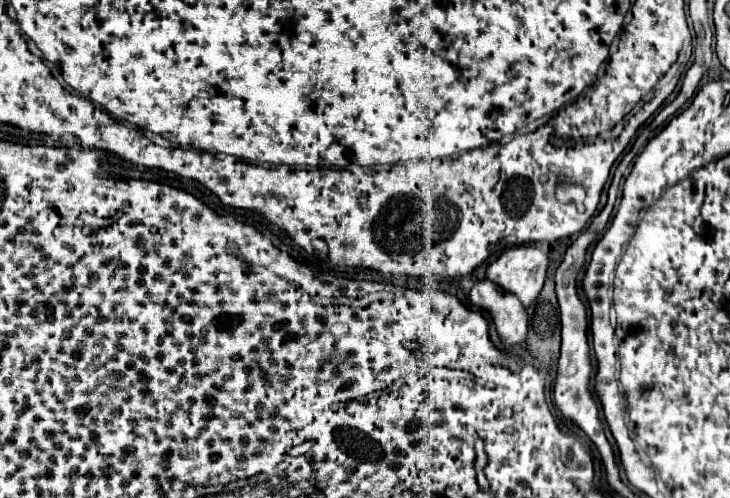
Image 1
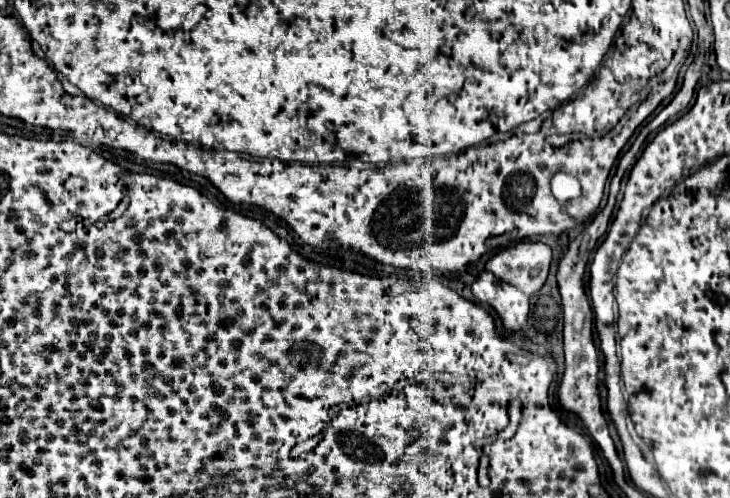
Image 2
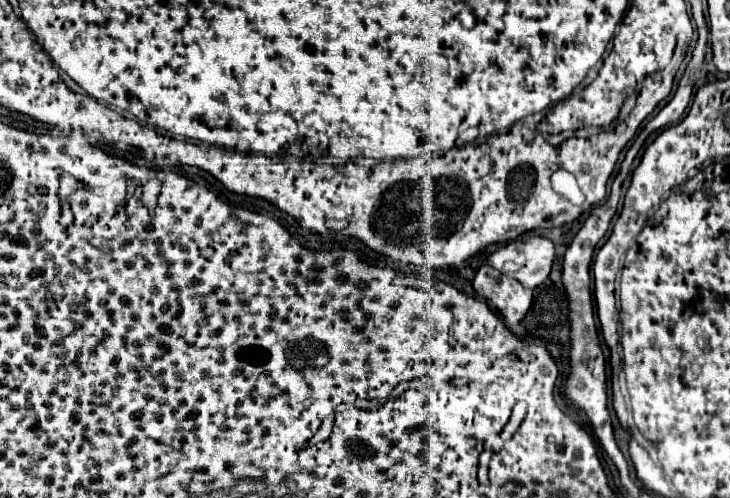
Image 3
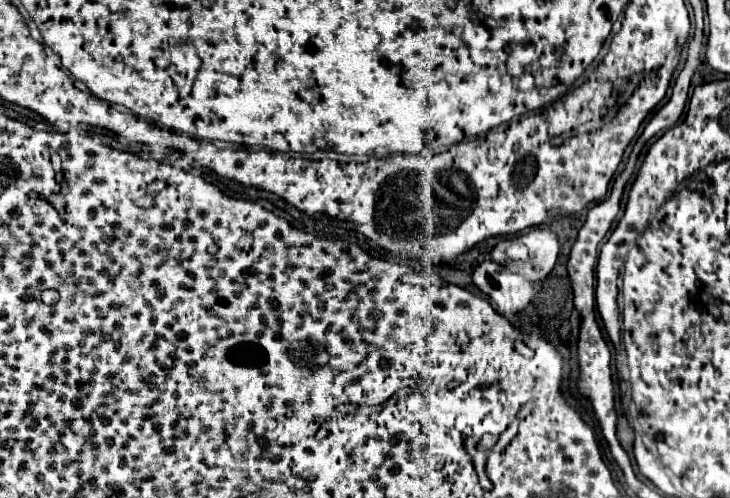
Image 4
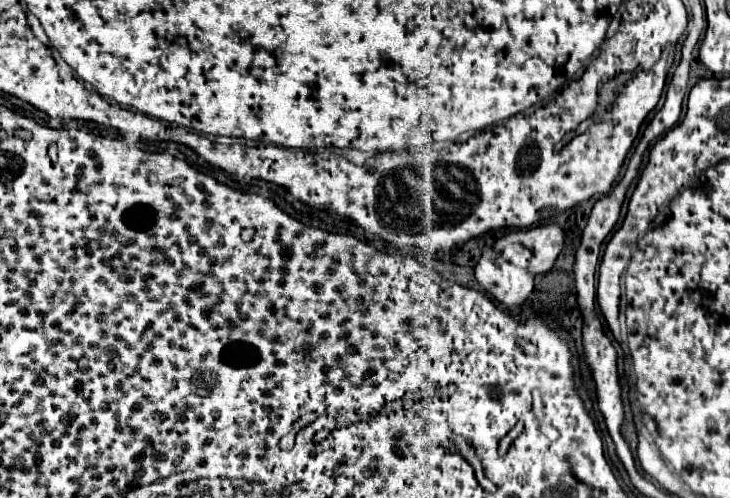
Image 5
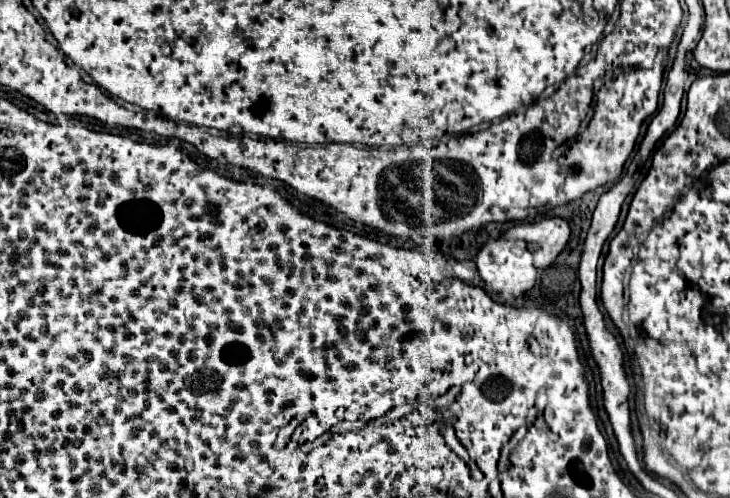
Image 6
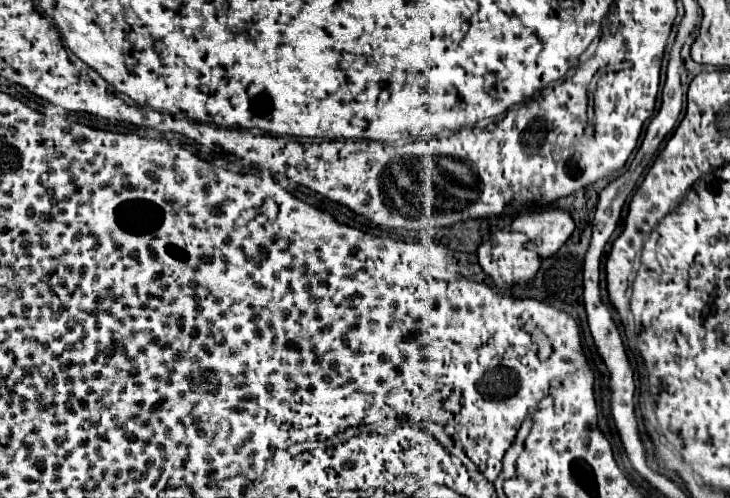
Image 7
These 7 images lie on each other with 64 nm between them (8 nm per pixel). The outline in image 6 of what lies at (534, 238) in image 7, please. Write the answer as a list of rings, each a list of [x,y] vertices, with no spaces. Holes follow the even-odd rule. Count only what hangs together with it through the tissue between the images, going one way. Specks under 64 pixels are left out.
[[[544,218],[540,222],[516,222],[506,236],[522,238],[534,254],[534,266],[546,268],[562,252],[570,238],[570,226],[564,218]]]

